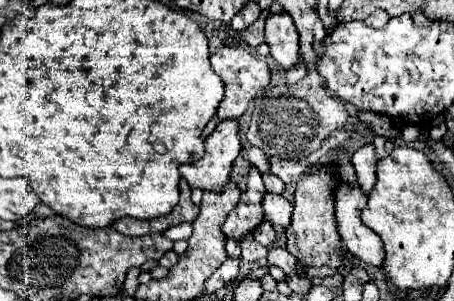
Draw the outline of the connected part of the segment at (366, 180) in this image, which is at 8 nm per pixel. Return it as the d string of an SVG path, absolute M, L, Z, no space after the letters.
M367 144L363 148L359 148L353 156L351 156L351 164L355 168L355 174L357 174L357 182L359 182L359 188L363 190L365 196L371 194L373 186L375 186L375 166L377 166L377 158L375 158L375 148L373 144Z

